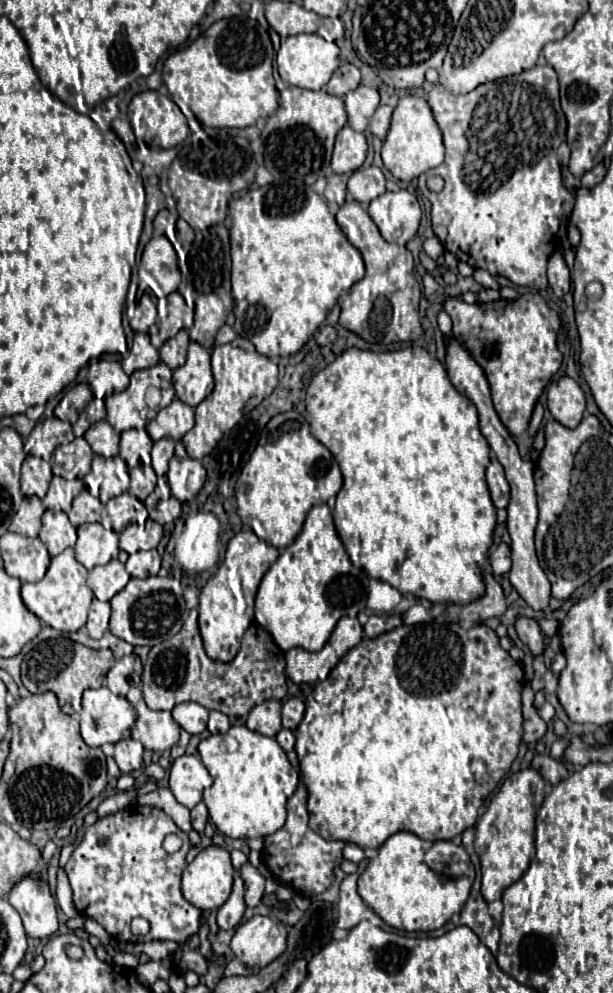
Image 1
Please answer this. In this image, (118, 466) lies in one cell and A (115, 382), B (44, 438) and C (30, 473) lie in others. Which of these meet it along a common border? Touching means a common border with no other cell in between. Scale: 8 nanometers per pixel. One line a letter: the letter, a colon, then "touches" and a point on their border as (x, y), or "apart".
A: apart
B: apart
C: apart

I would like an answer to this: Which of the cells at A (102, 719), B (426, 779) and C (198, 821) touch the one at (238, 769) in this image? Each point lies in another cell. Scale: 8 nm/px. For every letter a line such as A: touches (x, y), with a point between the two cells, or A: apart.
A: apart
B: touches (299, 775)
C: touches (207, 811)

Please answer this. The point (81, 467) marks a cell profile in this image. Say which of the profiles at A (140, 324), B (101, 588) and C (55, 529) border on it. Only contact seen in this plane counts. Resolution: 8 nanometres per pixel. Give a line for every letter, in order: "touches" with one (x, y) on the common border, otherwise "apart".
A: apart
B: apart
C: apart

